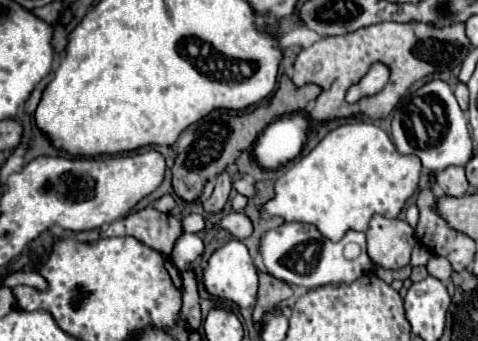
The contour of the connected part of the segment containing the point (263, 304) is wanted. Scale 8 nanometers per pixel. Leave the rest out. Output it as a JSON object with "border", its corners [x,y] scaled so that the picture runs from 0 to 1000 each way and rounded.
{"border":[[[542,795],[542,877],[529,912],[529,941],[542,947],[542,935],[559,906],[571,906],[579,889],[605,877],[609,865],[613,865],[609,836],[600,836],[596,824],[584,824],[579,812],[567,812],[563,801]]]}

